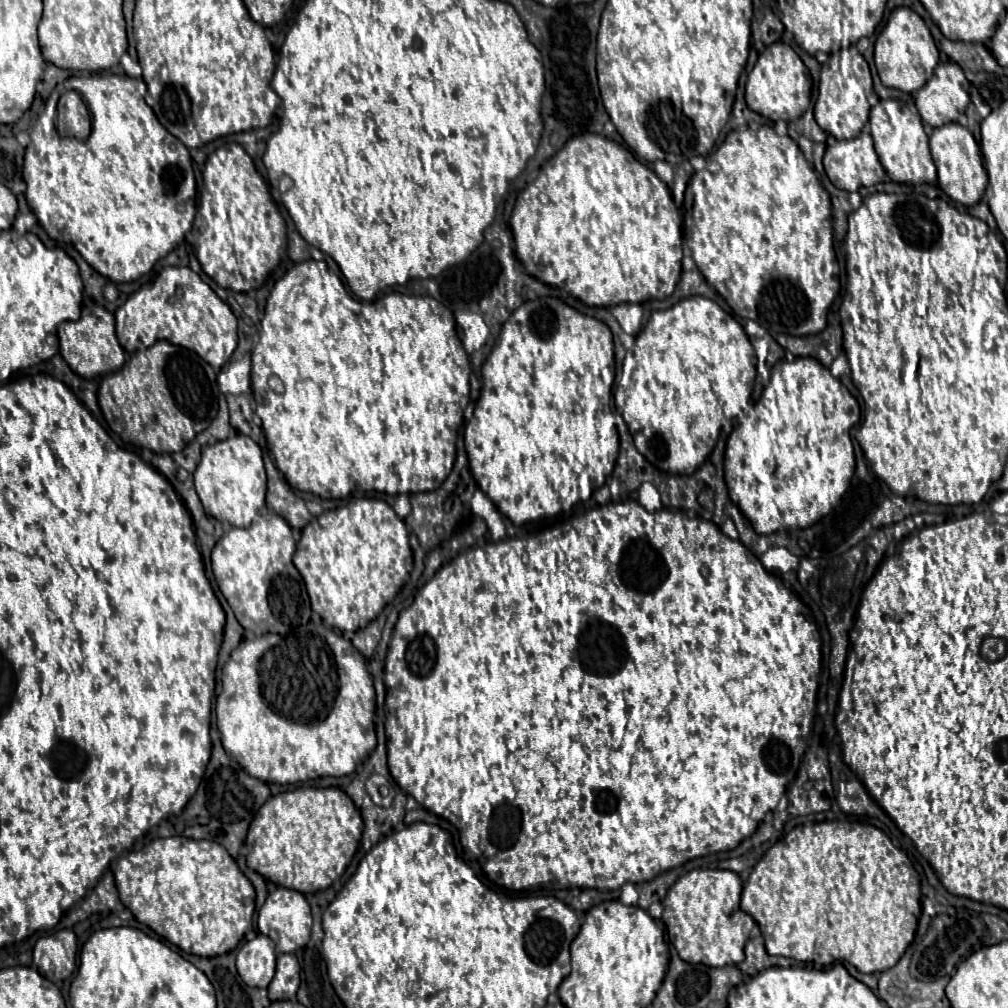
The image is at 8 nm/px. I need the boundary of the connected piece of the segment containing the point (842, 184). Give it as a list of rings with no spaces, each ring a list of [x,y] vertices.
[[[867,132],[827,148],[823,168],[829,180],[839,190],[847,192],[857,192],[861,186],[879,184],[885,176],[885,170],[873,148],[873,140]]]

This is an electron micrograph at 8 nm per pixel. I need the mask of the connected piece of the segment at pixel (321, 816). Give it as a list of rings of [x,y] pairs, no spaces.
[[[297,788],[271,796],[255,814],[247,834],[247,866],[263,878],[297,890],[319,892],[349,866],[363,834],[363,818],[339,788]]]

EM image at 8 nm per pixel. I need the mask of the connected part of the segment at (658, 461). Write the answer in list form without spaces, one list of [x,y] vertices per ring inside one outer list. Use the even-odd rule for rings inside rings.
[[[691,296],[667,310],[653,312],[637,334],[613,393],[614,408],[619,408],[637,450],[647,462],[671,474],[693,474],[703,466],[719,438],[723,404],[738,404],[738,408],[743,408],[741,400],[751,398],[755,374],[753,346],[741,324],[713,300]]]

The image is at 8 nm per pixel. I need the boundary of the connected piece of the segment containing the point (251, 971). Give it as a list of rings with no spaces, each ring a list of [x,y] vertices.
[[[257,934],[237,954],[237,972],[247,986],[267,988],[275,974],[275,948],[267,936]]]

